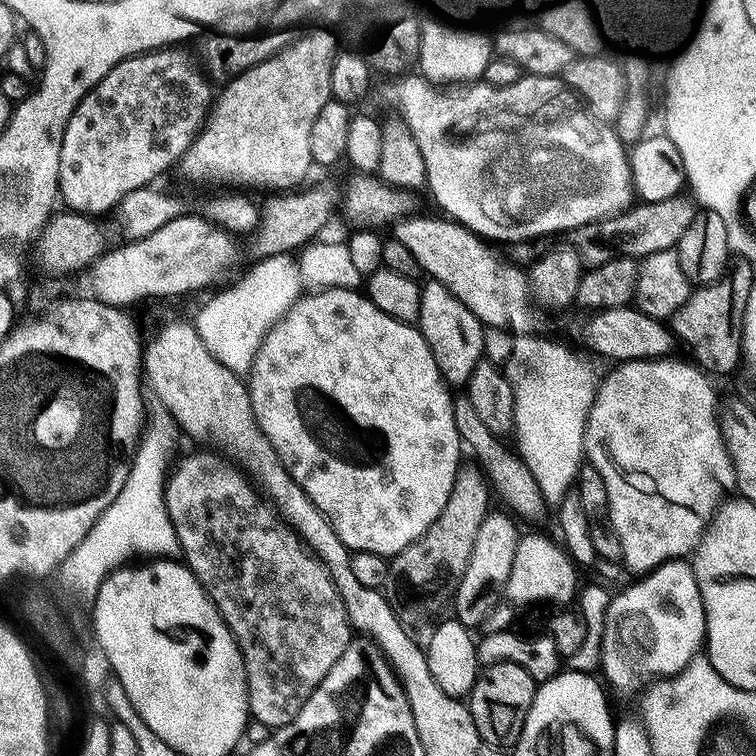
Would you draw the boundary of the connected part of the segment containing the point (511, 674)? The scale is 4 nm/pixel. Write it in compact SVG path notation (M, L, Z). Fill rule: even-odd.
M503 660L485 667L466 697L468 709L474 718L474 726L478 726L481 738L495 748L511 749L522 734L522 726L526 722L526 714L530 714L537 687L538 682L534 677L517 664L507 664Z

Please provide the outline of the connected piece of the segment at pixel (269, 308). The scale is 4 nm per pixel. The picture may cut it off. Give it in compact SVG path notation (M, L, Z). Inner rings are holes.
M291 255L267 256L265 260L255 261L252 267L233 288L210 297L194 317L196 333L206 342L206 350L237 374L247 373L252 367L252 357L264 335L302 295L299 266Z

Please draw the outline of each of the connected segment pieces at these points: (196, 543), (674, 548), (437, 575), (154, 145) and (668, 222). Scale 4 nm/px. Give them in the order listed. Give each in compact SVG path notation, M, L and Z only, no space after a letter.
M196 451L200 452L182 457L180 465L178 460L169 471L164 485L166 510L180 543L183 563L214 602L242 654L251 719L265 724L265 729L275 730L289 724L302 710L310 694L352 643L354 629L326 566L276 513L259 487L248 479L248 473L215 451Z
M676 359L617 363L613 367L616 369L597 383L596 396L585 422L583 455L602 474L608 495L606 516L620 541L622 564L636 572L632 574L653 572L660 564L695 552L696 543L708 528L712 515L736 486L734 468L716 421L718 399L708 381L711 379L695 363Z
M465 463L456 471L454 486L442 514L410 546L403 548L390 560L390 588L396 591L395 599L408 608L436 608L456 591L462 574L466 574L466 562L474 551L474 537L490 511L490 488L475 463Z
M165 46L118 62L67 113L69 116L62 124L66 136L58 136L56 156L60 175L59 191L72 195L72 201L67 205L71 211L82 212L93 218L99 217L99 212L112 212L124 195L149 187L153 183L151 180L171 162L173 165L188 147L190 137L201 119L199 110L192 108L196 100L188 93L188 87L195 82L196 76L191 66L184 61L183 54L172 51L176 50Z
M677 194L662 202L650 202L649 204L636 202L623 212L604 216L600 220L591 221L588 225L577 228L574 232L574 237L576 237L574 249L581 265L585 269L597 268L623 256L643 258L656 254L658 250L675 248L686 226L697 213L693 201L687 195L685 196Z

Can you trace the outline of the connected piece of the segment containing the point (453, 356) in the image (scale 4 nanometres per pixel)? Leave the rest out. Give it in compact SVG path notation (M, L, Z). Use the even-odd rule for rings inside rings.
M429 279L427 283L420 290L422 294L422 310L418 321L420 333L424 335L434 354L434 362L445 384L467 385L470 374L474 372L474 366L480 364L485 355L485 325L481 324L478 317L465 304L458 302L458 298L454 298L454 294L450 294L450 290L442 286L442 282Z

